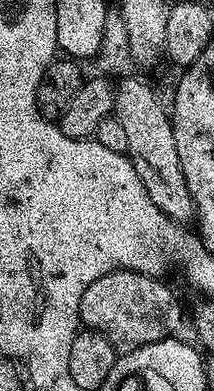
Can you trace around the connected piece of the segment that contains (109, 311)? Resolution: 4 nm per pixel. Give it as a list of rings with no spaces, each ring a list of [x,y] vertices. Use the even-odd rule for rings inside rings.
[[[114,271],[105,273],[105,277],[97,277],[81,297],[80,324],[86,330],[100,331],[119,353],[172,338],[178,332],[175,330],[185,323],[185,307],[163,281],[136,271]]]

